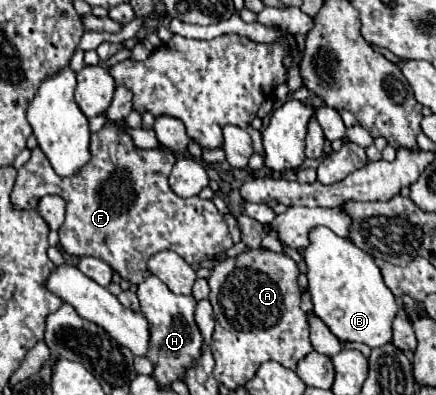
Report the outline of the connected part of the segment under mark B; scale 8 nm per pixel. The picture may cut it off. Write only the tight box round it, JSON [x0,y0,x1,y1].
[305,228,399,348]

